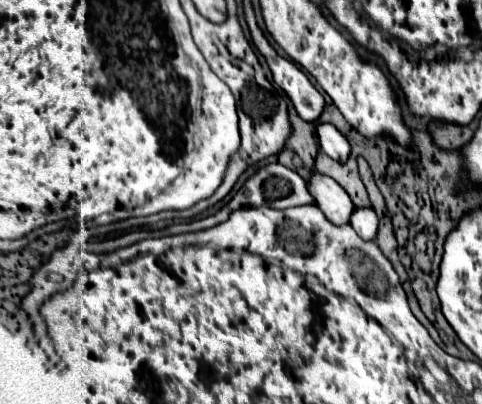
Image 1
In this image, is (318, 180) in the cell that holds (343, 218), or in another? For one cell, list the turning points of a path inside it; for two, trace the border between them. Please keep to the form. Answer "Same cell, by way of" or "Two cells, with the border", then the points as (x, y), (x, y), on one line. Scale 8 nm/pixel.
Same cell, by way of (335, 198)

